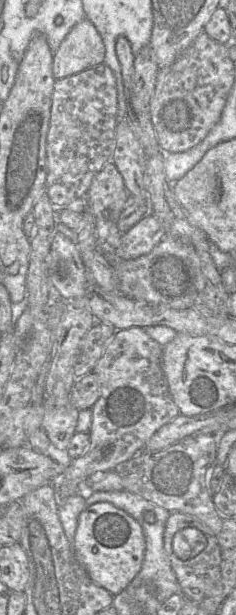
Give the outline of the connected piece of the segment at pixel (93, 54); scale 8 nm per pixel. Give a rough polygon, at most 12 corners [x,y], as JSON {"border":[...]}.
{"border":[[88,19],[54,53],[63,79],[104,63],[103,40]]}

